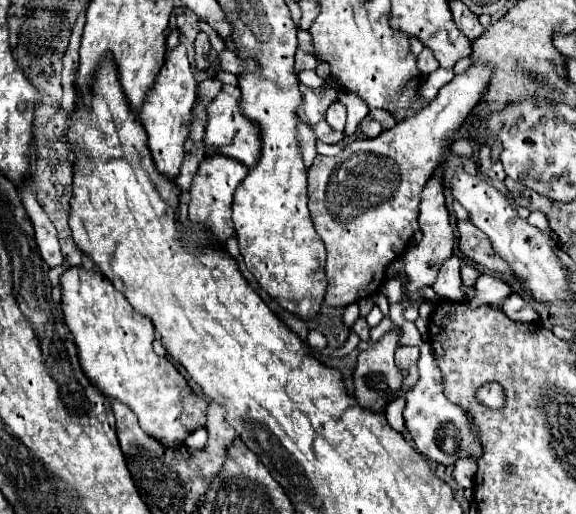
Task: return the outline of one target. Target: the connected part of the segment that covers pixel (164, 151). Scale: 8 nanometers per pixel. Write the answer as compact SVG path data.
M178 43L174 49L166 53L166 63L160 69L154 85L146 93L146 103L142 103L140 119L148 133L148 147L152 151L154 163L158 171L166 177L176 177L180 173L180 165L184 159L184 141L188 137L190 111L196 99L196 79L190 69L190 61L186 57L186 47Z

